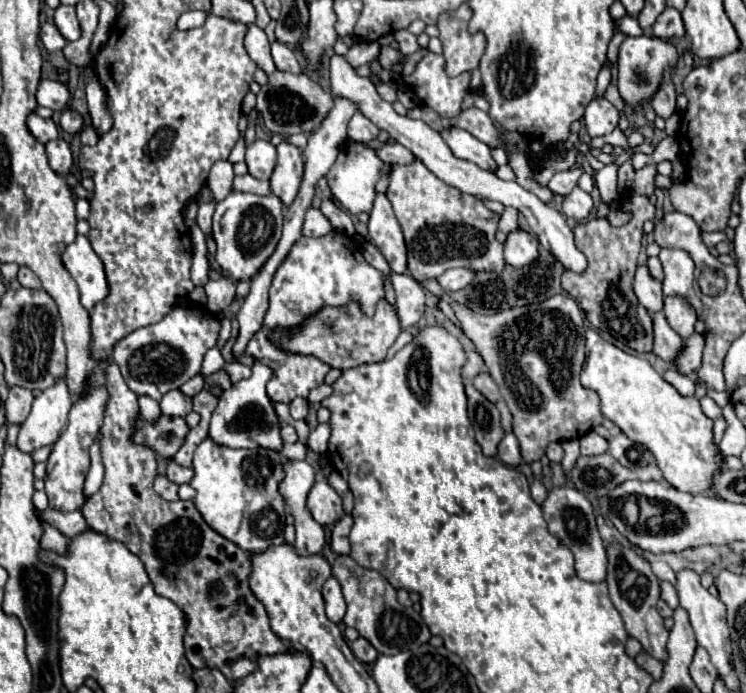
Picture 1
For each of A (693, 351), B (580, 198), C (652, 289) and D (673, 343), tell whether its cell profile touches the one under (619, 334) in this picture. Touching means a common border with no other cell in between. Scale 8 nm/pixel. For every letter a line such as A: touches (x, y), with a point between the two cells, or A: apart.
A: apart
B: touches (583, 220)
C: touches (635, 293)
D: touches (653, 333)

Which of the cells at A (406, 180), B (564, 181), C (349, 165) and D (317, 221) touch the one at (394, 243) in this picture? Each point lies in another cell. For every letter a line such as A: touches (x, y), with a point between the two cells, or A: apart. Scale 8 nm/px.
A: touches (401, 230)
B: apart
C: touches (373, 203)
D: apart

